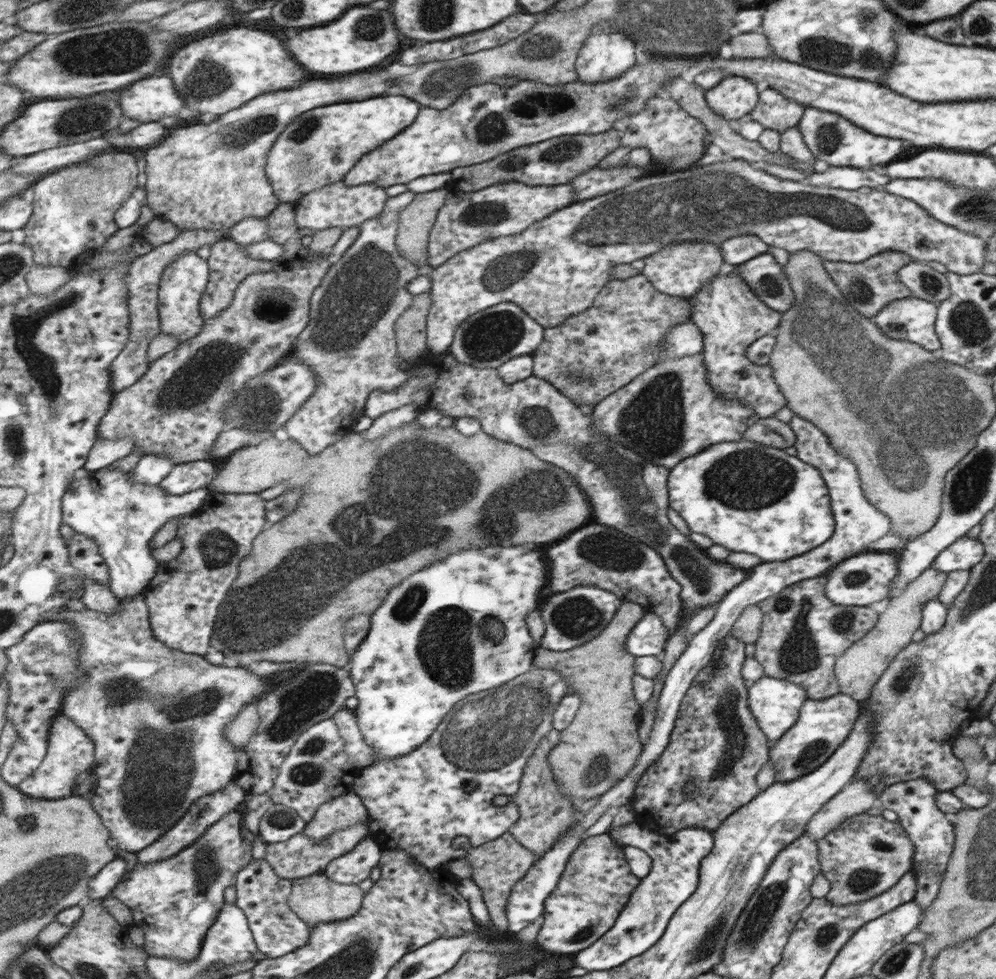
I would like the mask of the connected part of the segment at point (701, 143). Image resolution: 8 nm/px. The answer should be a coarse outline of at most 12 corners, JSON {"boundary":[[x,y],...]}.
{"boundary":[[657,95],[628,117],[622,145],[686,169],[709,143],[704,122]]}

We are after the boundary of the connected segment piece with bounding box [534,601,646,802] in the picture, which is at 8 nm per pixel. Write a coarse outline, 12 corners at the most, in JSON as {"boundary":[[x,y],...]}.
{"boundary":[[645,613],[563,653],[536,650],[581,700],[550,756],[563,793],[606,793],[641,756],[636,656]]}

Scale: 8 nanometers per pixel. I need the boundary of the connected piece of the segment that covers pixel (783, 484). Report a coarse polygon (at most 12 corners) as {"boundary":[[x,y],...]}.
{"boundary":[[754,441],[671,469],[691,532],[763,562],[834,534],[818,469]]}

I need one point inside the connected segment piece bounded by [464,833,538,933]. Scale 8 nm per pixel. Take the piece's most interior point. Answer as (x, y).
(497, 866)

